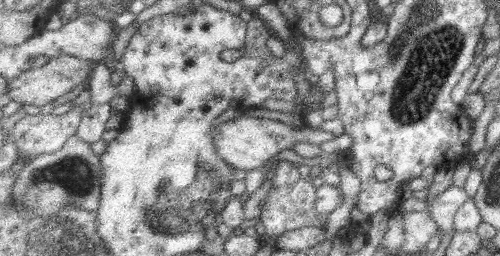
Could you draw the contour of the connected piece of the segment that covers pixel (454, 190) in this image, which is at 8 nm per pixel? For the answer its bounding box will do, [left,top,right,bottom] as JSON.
[429,186,470,233]

